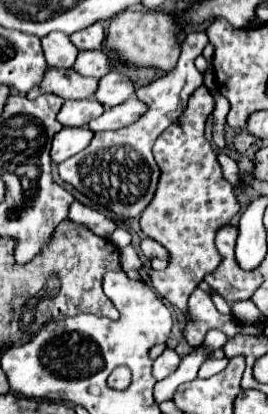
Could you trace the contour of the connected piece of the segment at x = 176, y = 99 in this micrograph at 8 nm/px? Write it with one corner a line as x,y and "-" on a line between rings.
187,31
187,37
181,45
181,57
177,67
169,75
159,77
147,87
141,87
137,91
137,97
147,105
147,111
129,127
95,133
87,149
59,163
59,177
71,183
77,191
85,193
87,197
99,199
101,205
105,205
117,215
117,219
127,221
131,217
139,217
153,199
151,189
155,193
159,179
159,167
153,161
153,153
151,153
153,143
157,135
161,135
171,123
177,121
177,117
187,105
189,95
199,85
203,85
203,73
195,67
193,61
203,53
205,45
207,45
207,35
203,31

